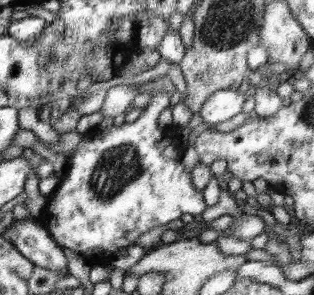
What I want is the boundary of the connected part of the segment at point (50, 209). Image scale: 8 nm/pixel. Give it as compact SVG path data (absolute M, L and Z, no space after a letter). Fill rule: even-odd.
M167 93L151 94L151 103L143 107L141 116L134 122L113 125L109 130L96 129L83 134L76 149L69 151L67 166L57 188L49 195L44 208L46 229L53 241L79 253L91 261L104 261L121 248L135 245L135 241L155 226L179 220L183 214L202 214L207 208L203 193L193 186L191 173L182 165L183 148L174 132L159 128L157 123L162 110L169 107Z

